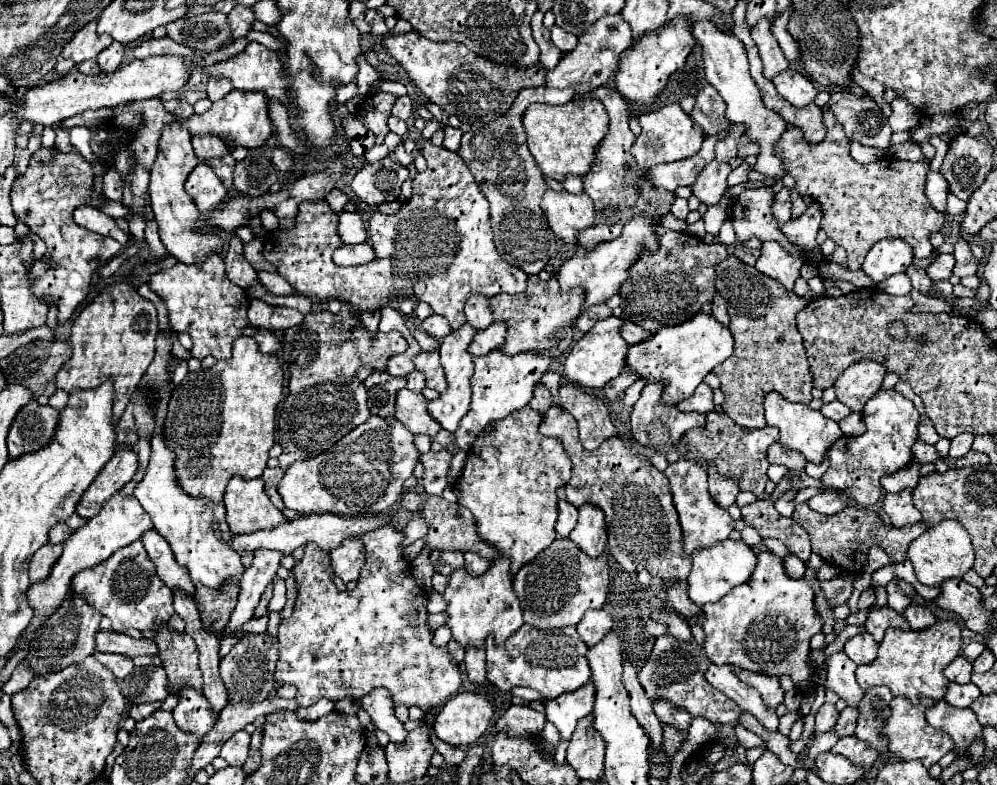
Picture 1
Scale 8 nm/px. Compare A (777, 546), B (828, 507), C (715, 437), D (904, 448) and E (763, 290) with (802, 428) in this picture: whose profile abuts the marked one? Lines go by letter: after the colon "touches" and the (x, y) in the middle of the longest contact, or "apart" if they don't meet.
A: apart
B: apart
C: touches (775, 429)
D: touches (832, 444)
E: touches (783, 397)

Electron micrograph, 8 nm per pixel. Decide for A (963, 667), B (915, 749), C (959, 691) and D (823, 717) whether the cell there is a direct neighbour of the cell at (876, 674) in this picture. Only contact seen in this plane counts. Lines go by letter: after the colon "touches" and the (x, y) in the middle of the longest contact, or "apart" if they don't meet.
A: touches (945, 666)
B: touches (912, 701)
C: touches (945, 689)
D: apart

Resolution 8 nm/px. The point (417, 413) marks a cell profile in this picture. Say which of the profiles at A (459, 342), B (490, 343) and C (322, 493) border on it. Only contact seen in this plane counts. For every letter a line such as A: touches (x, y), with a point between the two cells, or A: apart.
A: touches (432, 416)
B: apart
C: touches (404, 425)

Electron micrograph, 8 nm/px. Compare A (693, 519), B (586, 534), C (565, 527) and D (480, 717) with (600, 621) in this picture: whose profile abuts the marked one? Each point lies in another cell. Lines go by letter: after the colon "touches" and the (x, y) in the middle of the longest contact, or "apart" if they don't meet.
A: apart
B: apart
C: apart
D: apart

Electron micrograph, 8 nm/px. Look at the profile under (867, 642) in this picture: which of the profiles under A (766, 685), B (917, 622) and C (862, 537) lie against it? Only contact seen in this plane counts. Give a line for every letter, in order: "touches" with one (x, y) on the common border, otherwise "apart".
A: apart
B: apart
C: apart

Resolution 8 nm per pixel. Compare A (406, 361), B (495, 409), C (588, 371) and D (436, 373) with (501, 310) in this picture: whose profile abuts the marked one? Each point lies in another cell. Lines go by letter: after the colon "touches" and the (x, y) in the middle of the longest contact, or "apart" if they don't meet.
A: apart
B: touches (527, 350)
C: touches (568, 351)
D: apart

